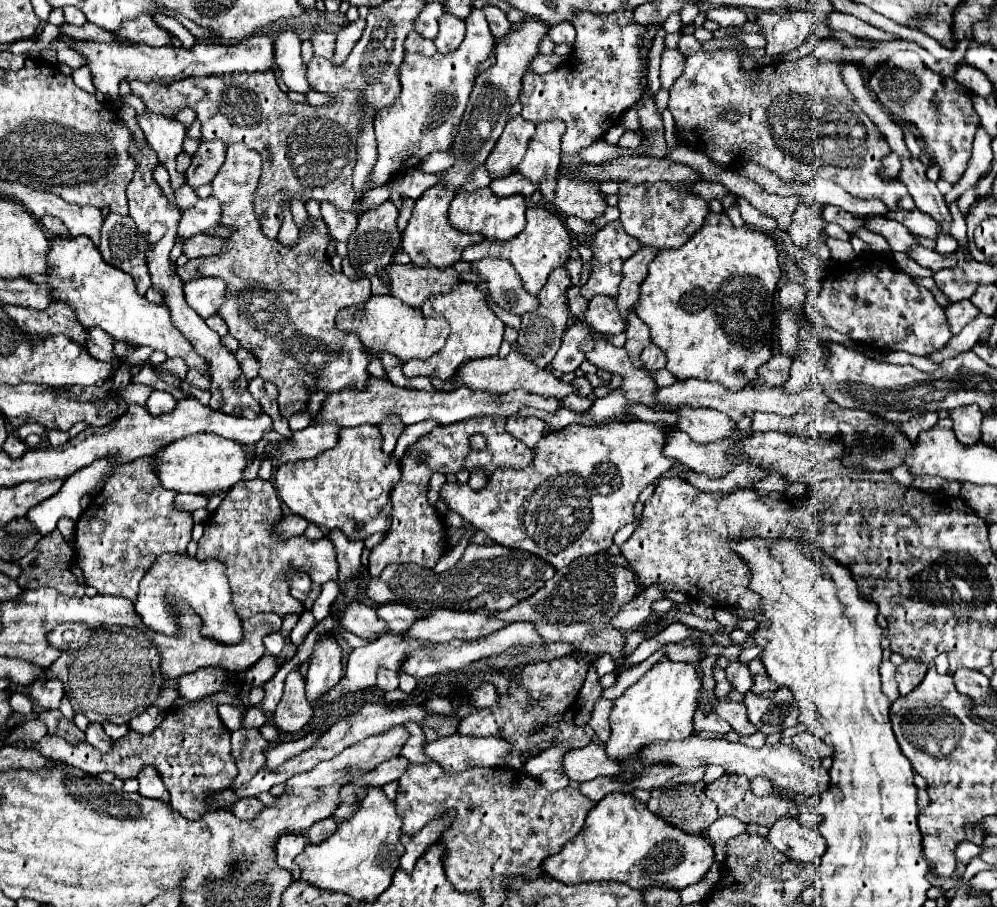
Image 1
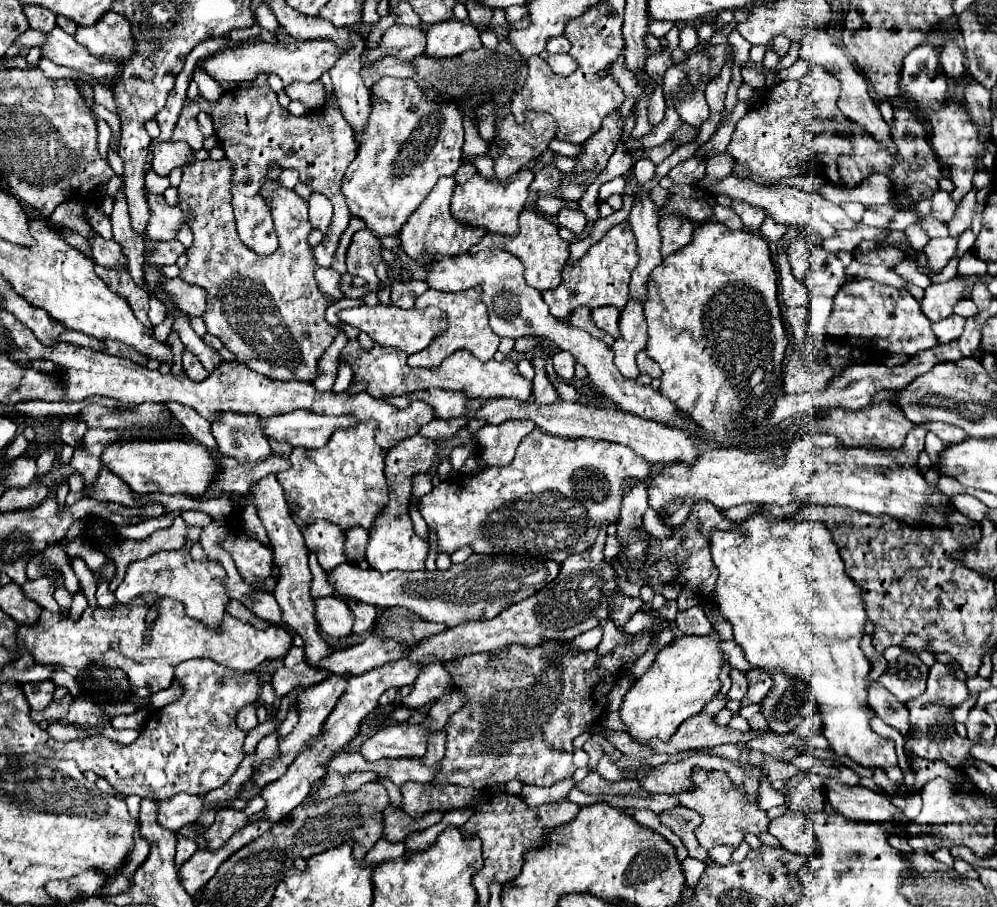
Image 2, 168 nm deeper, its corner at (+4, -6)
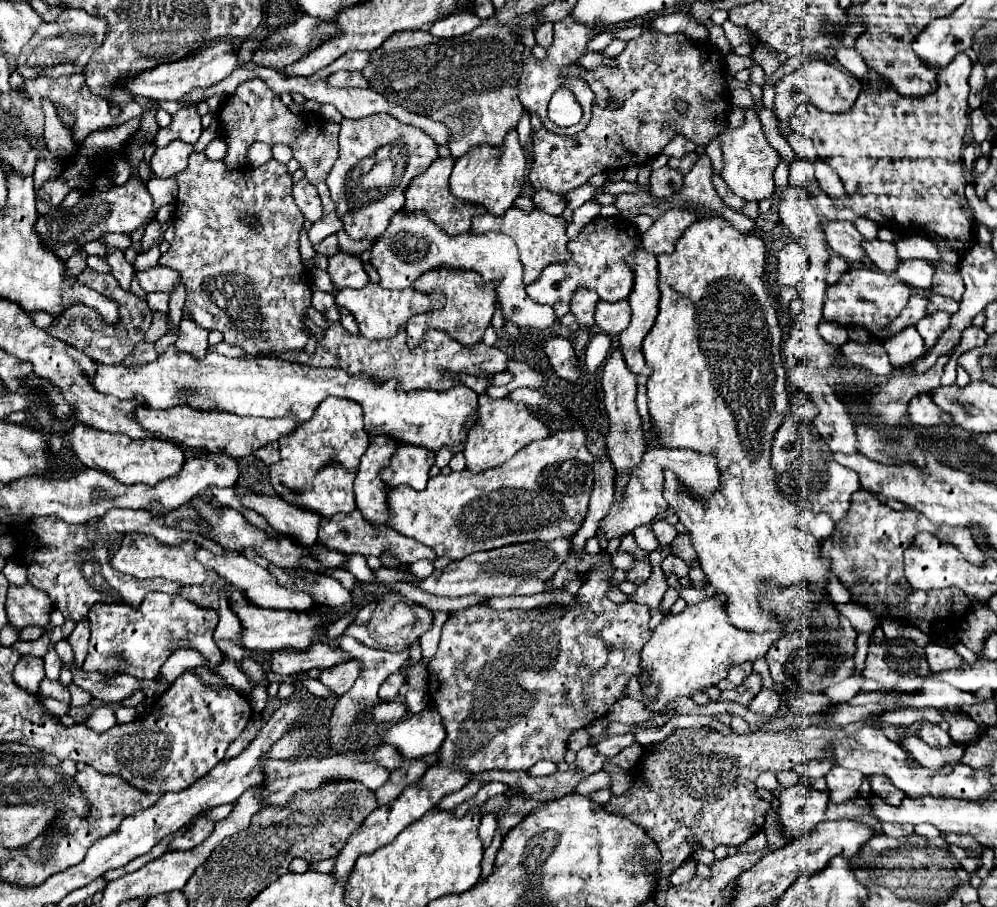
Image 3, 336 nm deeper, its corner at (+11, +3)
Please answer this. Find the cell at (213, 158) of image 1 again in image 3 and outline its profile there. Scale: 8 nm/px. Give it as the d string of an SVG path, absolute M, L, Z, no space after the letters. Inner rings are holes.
M215 138L215 140L205 148L205 156L207 156L209 160L223 160L223 156L225 156L225 140Z

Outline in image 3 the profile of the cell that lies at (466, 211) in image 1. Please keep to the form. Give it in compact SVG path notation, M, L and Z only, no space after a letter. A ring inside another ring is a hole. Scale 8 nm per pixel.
M509 132L505 138L505 148L493 150L493 148L473 148L469 156L457 158L453 174L449 178L451 194L463 202L469 204L481 204L487 208L491 216L503 216L515 202L515 198L521 192L523 178L525 178L525 154L519 146L517 132Z

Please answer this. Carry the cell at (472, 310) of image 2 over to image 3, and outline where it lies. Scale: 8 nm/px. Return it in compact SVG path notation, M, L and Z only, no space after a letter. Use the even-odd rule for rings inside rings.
M437 268L433 272L427 272L413 284L419 292L441 292L445 296L445 306L437 312L427 312L425 316L415 316L407 324L407 344L417 346L427 330L441 330L447 332L453 340L459 340L465 344L479 344L483 340L485 330L491 324L491 316L495 312L495 296L493 296L493 284L485 284L477 272L449 272L449 268Z

